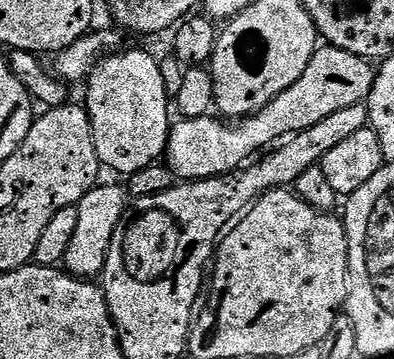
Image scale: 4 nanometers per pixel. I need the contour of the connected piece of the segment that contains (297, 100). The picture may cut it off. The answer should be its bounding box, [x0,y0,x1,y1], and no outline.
[165,46,376,182]

